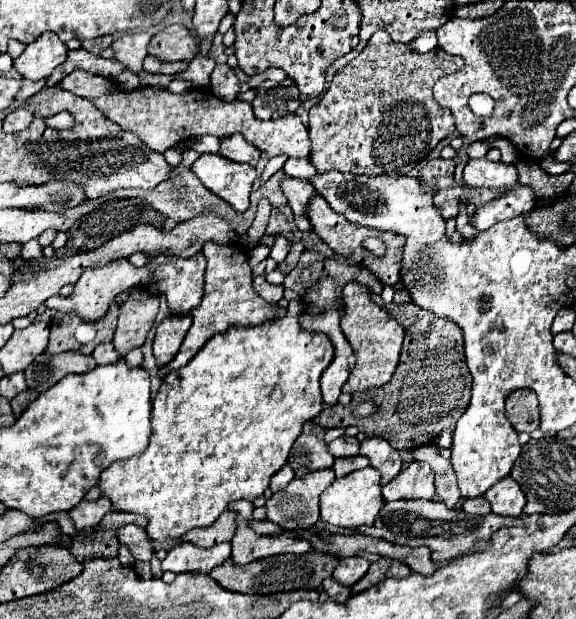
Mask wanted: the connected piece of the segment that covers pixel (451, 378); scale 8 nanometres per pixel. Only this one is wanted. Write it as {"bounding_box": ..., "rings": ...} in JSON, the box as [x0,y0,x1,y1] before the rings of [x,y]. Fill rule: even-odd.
{"bounding_box":[313,302,471,450],"rings":[[[391,302],[385,310],[405,328],[401,358],[391,382],[373,390],[365,390],[359,396],[353,394],[351,402],[345,406],[325,406],[321,414],[313,418],[313,422],[317,422],[321,428],[357,426],[365,436],[385,438],[395,450],[413,450],[423,446],[425,442],[433,442],[441,434],[441,430],[455,428],[455,422],[465,412],[471,398],[471,374],[463,356],[463,334],[455,322],[437,318],[431,312],[425,314],[425,310],[421,310],[413,302]],[[369,398],[377,404],[377,412],[371,418],[351,416],[351,410],[359,402]],[[369,420],[381,430],[369,430]]]}

